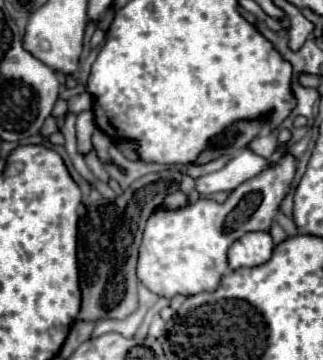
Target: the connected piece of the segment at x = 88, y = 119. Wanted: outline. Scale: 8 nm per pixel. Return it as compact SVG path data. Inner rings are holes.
M83 111L77 115L77 143L79 143L79 153L89 153L91 151L91 135L95 131L95 117L91 111Z

